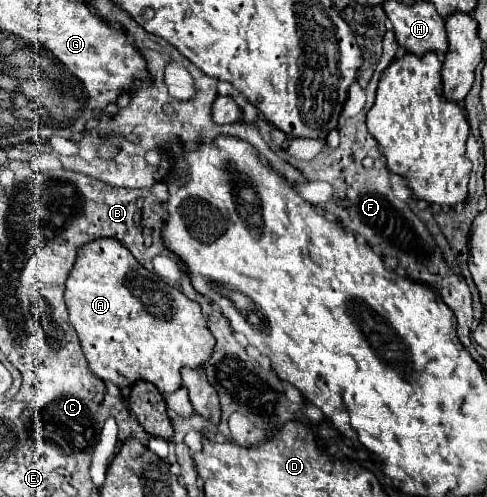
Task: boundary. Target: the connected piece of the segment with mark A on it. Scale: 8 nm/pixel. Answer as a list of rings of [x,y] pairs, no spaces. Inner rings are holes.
[[[96,239],[80,247],[74,269],[66,279],[66,307],[70,323],[76,329],[80,347],[86,355],[88,369],[98,379],[110,381],[120,389],[142,379],[154,383],[164,395],[174,393],[178,387],[182,387],[180,369],[200,369],[210,359],[216,345],[200,305],[188,299],[176,287],[166,285],[160,275],[138,265],[130,251],[126,251],[126,247],[122,247],[116,239]]]

